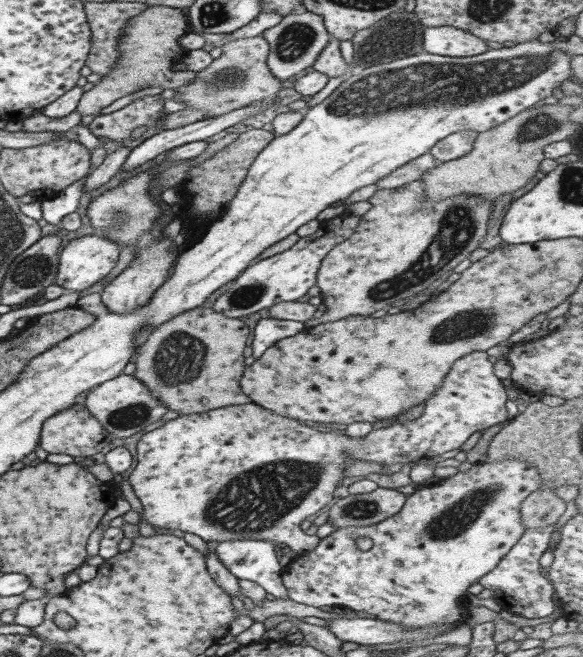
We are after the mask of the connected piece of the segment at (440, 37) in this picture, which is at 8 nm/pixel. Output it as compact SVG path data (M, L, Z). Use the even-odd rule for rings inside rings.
M453 26L425 27L421 37L425 53L442 57L475 56L487 50L483 39Z

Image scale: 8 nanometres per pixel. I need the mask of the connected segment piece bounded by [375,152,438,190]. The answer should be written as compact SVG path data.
M425 152L420 157L414 158L412 161L391 171L385 178L379 178L375 186L377 186L377 190L383 190L383 188L385 190L393 190L397 186L403 186L405 183L419 180L421 173L425 169L433 168L437 164L438 161L429 152Z

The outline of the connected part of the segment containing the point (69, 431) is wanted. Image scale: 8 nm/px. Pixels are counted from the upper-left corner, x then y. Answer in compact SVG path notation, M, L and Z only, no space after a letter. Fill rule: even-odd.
M77 401L69 408L43 421L37 446L48 454L65 454L80 459L99 453L111 440L112 436L103 429L101 423L89 414L87 407L81 401Z

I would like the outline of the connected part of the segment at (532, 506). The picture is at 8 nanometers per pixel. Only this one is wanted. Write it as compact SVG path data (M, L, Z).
M554 487L534 490L520 505L521 523L527 529L553 525L563 514L565 504L556 496Z

